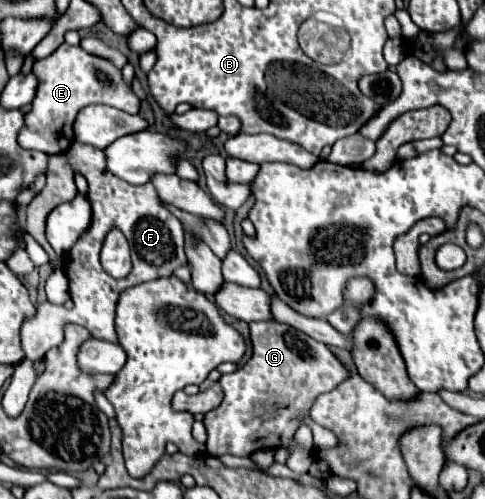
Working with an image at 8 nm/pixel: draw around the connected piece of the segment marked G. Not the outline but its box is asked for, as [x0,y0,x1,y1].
[203,321,347,457]

